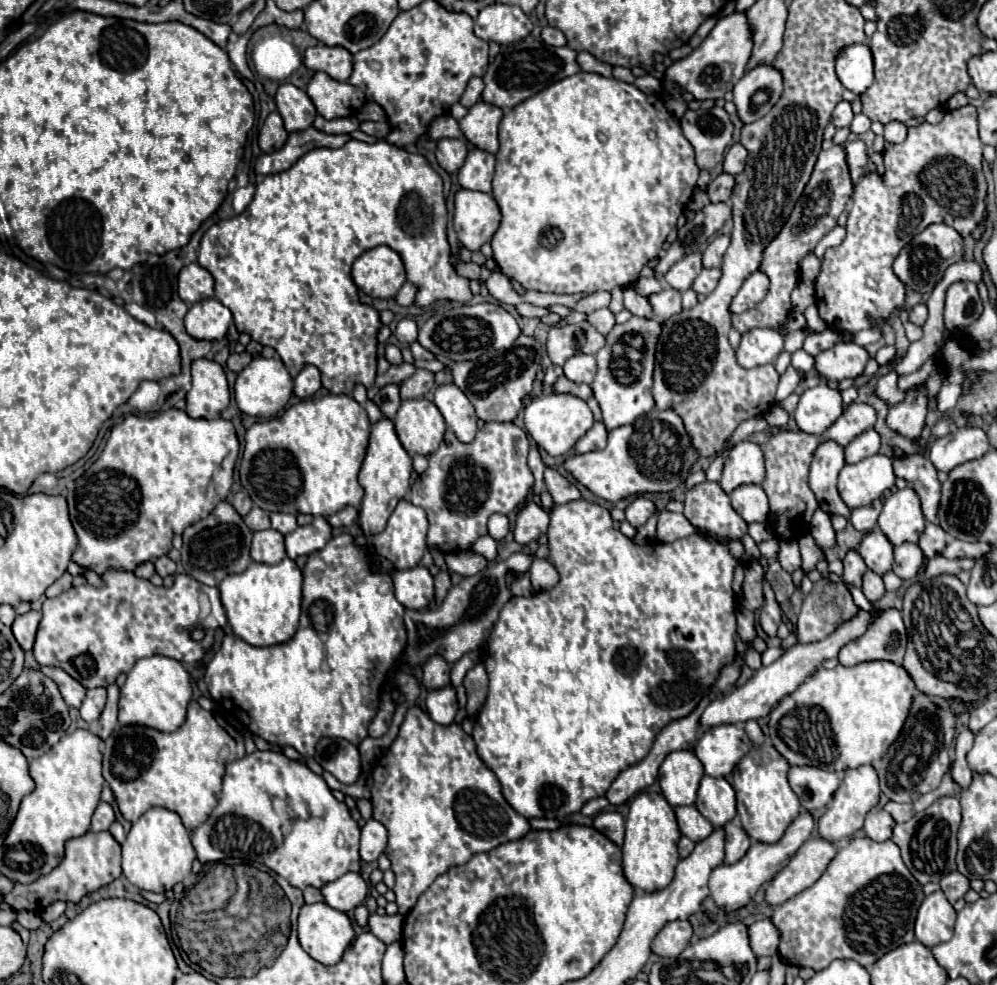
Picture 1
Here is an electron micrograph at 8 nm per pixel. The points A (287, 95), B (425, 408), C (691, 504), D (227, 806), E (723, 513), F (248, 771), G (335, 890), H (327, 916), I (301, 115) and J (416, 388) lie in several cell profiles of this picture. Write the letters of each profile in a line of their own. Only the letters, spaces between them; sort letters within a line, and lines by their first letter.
A I
B
C E
D F
G
H
J

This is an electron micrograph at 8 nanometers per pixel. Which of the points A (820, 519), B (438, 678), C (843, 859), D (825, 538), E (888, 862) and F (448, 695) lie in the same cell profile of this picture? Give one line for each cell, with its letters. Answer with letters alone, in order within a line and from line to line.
A D
B
C E
F

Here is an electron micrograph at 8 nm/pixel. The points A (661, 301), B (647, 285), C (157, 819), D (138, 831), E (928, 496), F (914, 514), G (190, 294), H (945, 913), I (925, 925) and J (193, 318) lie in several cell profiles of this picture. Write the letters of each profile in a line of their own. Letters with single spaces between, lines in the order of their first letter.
A
B
C D
E
F
G
H I
J

